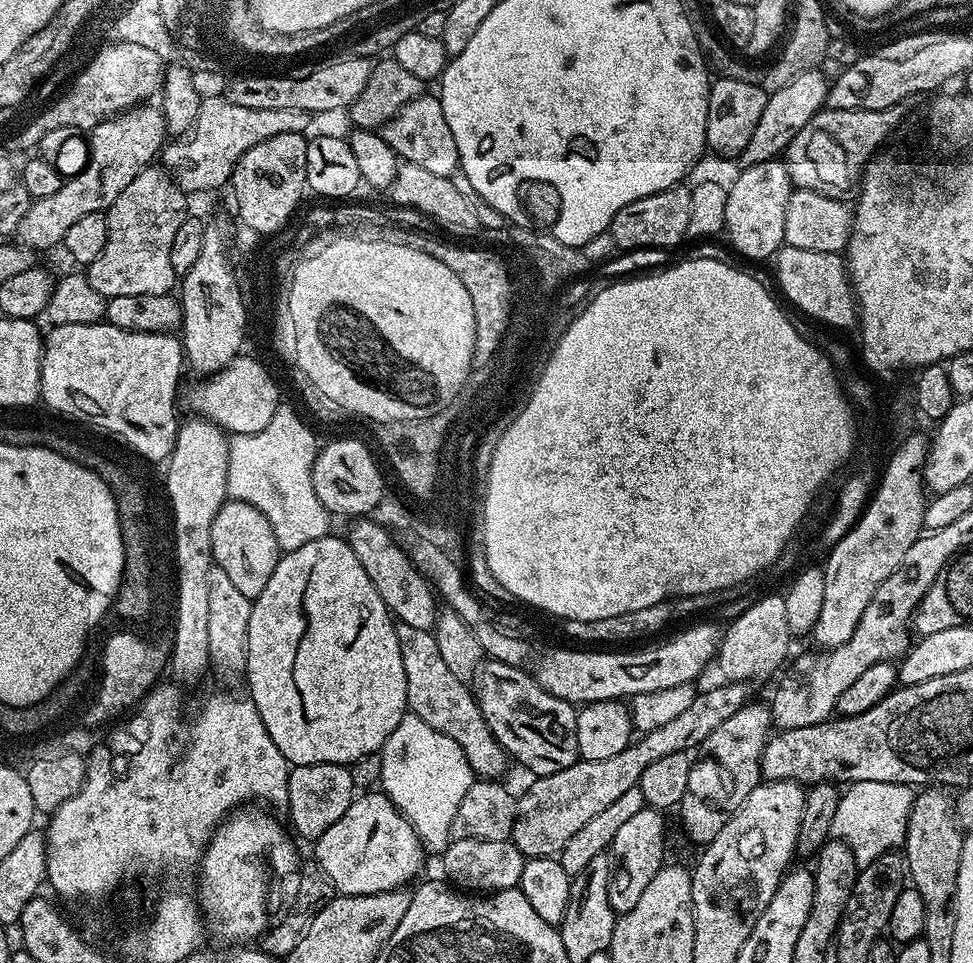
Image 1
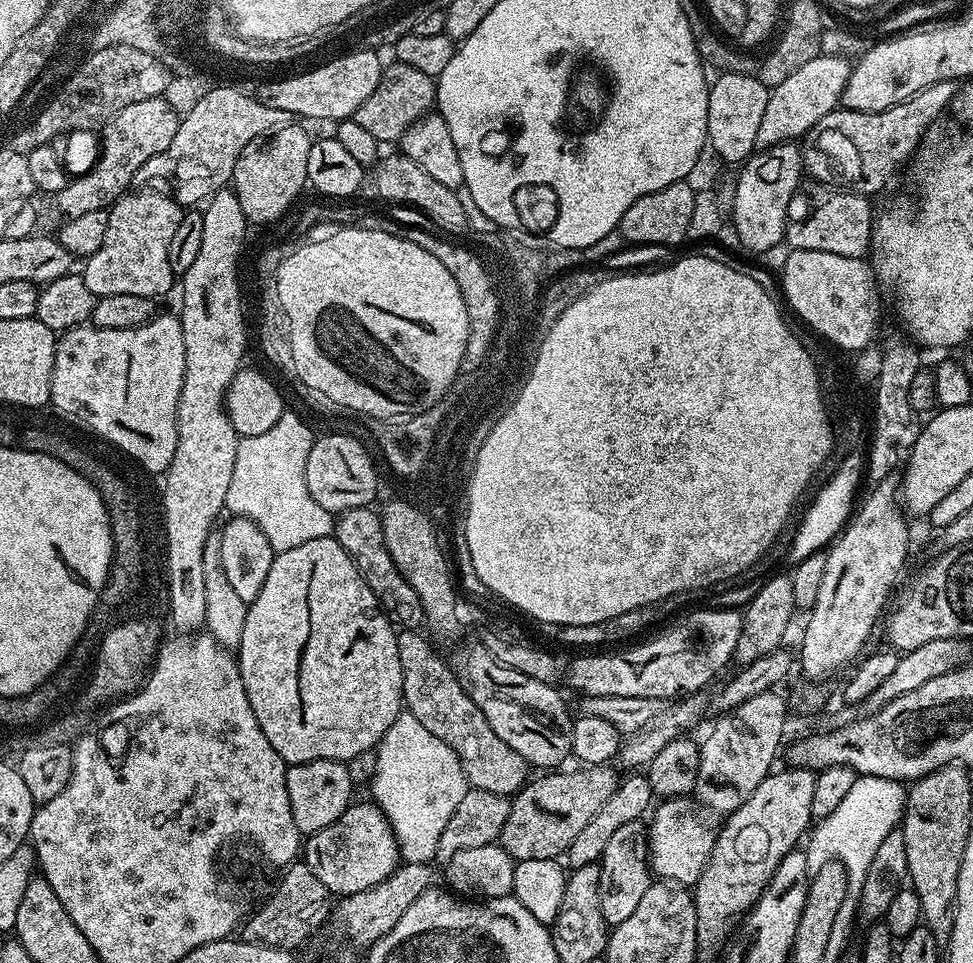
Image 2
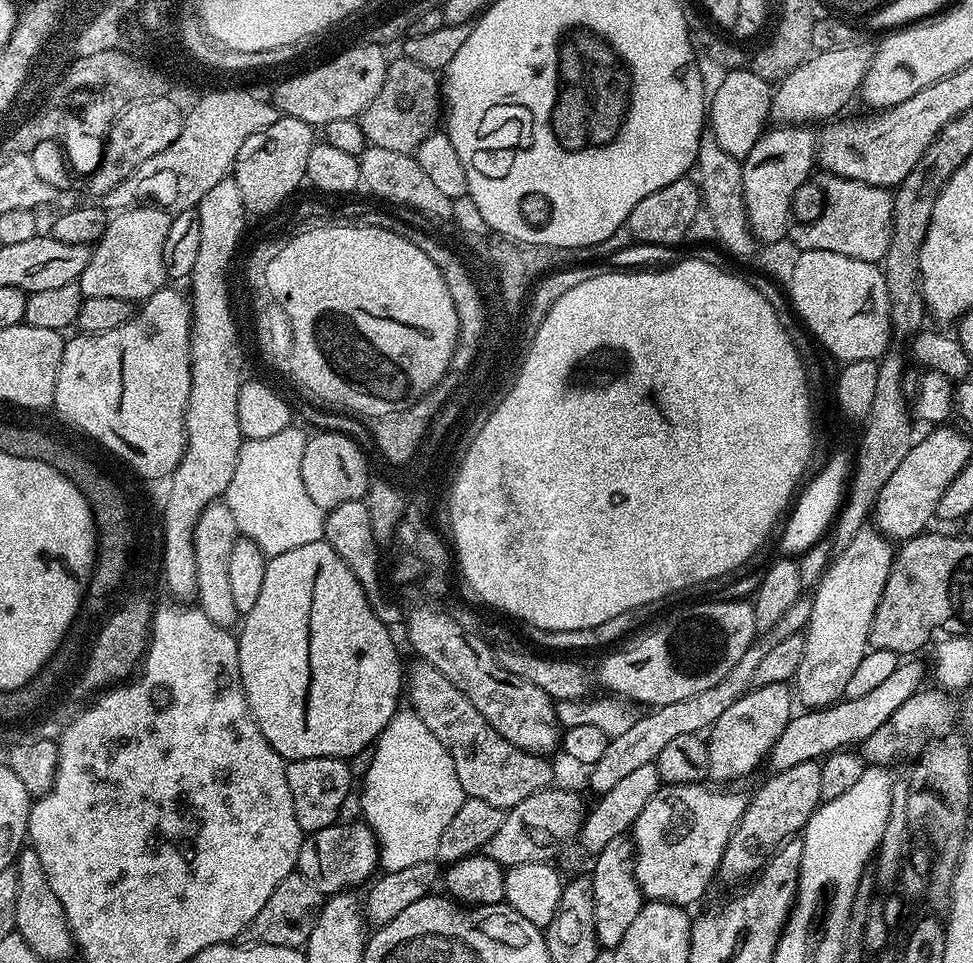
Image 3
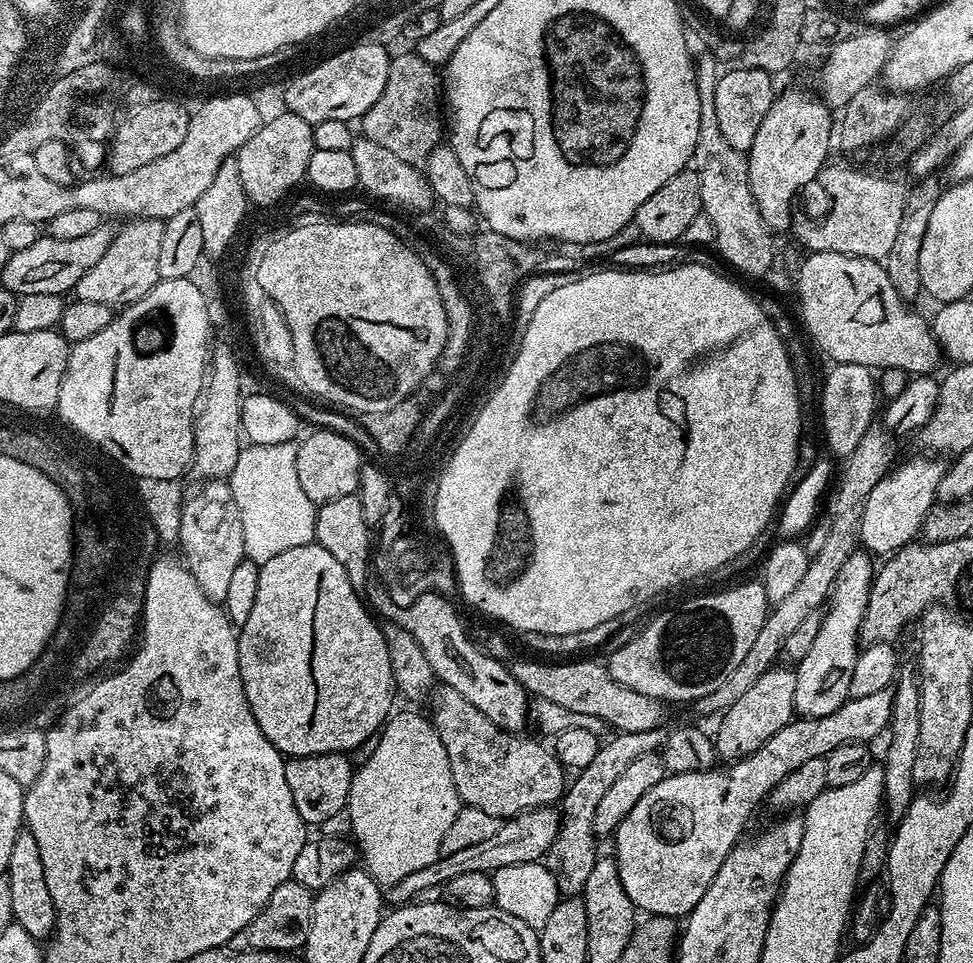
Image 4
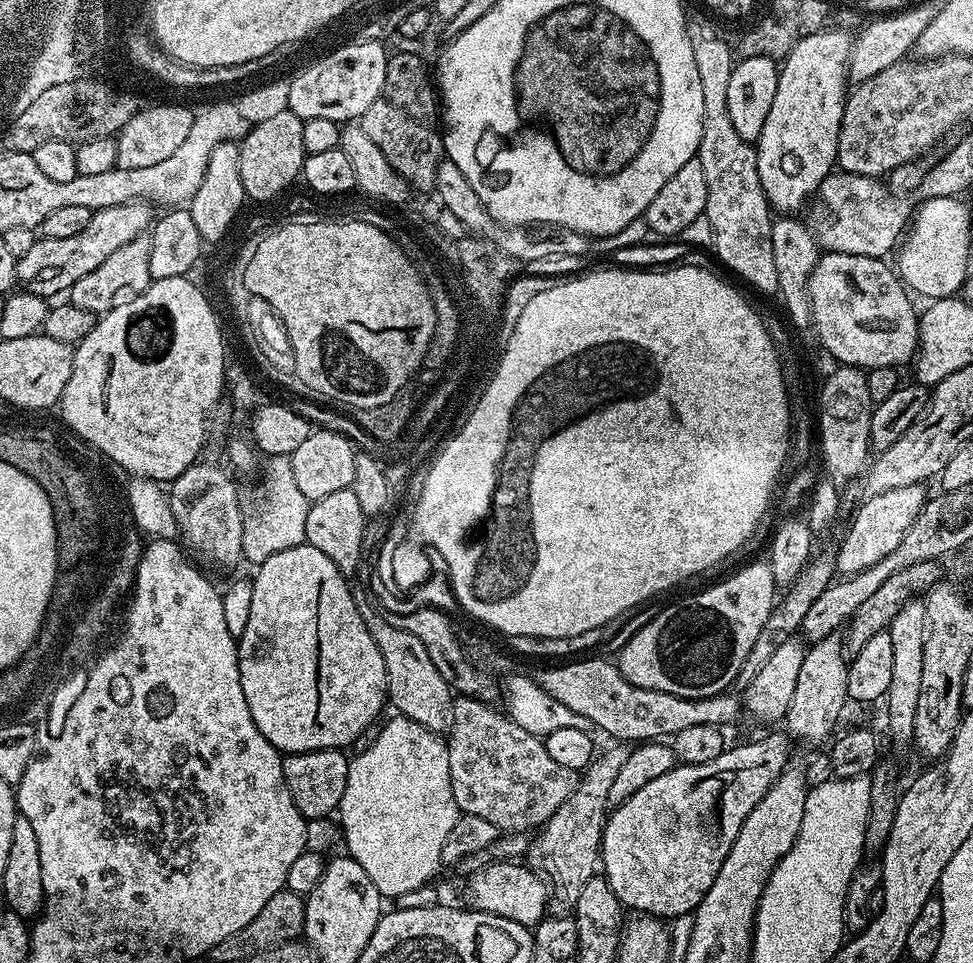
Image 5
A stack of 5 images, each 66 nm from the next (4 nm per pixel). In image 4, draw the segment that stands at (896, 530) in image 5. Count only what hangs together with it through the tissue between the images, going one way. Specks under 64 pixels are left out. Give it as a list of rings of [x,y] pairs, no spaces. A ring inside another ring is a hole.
[[[924,459],[928,460],[912,460],[902,468],[897,467],[891,474],[882,478],[878,486],[871,491],[866,501],[866,510],[862,514],[860,531],[860,544],[869,553],[877,557],[880,555],[880,558],[887,557],[899,548],[913,543],[921,535],[924,520],[937,503],[938,482],[942,482],[945,469],[945,465],[939,459]]]

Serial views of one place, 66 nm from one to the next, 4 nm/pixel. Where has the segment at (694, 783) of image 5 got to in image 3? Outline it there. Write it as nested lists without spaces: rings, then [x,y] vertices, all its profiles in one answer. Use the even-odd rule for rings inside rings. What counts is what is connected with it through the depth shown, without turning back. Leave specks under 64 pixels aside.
[[[908,658],[905,662],[897,663],[894,674],[885,678],[880,685],[870,694],[863,698],[841,698],[835,704],[829,704],[827,708],[814,708],[804,710],[793,715],[792,721],[778,734],[778,742],[774,742],[770,753],[770,764],[772,768],[779,770],[788,767],[798,766],[804,760],[819,761],[821,758],[830,755],[832,752],[839,752],[849,746],[858,746],[882,726],[925,683],[924,668],[916,661],[916,658]],[[664,784],[656,791],[654,798],[646,802],[642,814],[632,823],[630,839],[636,857],[636,881],[640,891],[648,900],[665,900],[671,904],[692,906],[695,900],[704,896],[704,891],[717,879],[723,852],[739,820],[747,810],[749,797],[735,792],[732,786],[712,786],[698,784]]]

